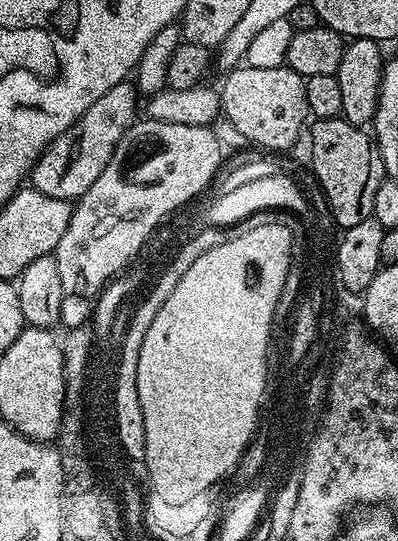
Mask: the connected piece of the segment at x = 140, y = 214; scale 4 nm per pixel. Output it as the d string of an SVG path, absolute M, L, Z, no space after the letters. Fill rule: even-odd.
M139 120L115 145L105 172L93 180L93 188L74 203L69 228L61 236L53 257L57 260L57 272L61 272L61 316L60 323L67 330L88 325L93 314L93 299L122 271L131 266L136 254L147 242L155 227L173 213L178 206L195 198L220 173L225 149L211 126L191 124L165 124L150 120Z

